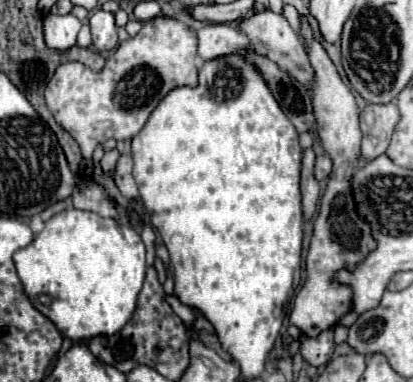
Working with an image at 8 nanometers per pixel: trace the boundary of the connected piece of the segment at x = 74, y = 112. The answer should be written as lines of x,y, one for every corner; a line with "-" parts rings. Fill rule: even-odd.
153,17
143,23
141,31
135,37
129,37
127,41
119,43
119,47
107,57
107,63
101,71
93,71
79,61
59,65
45,87
45,101
55,121
79,143
83,157
91,159
93,149
107,139
133,139
143,129
157,103
171,89
181,85
197,85
197,35
193,29
175,19

